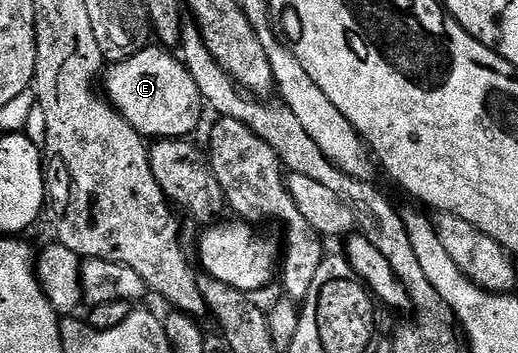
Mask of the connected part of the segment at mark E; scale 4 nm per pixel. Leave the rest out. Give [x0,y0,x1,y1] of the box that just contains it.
[101,45,205,139]

